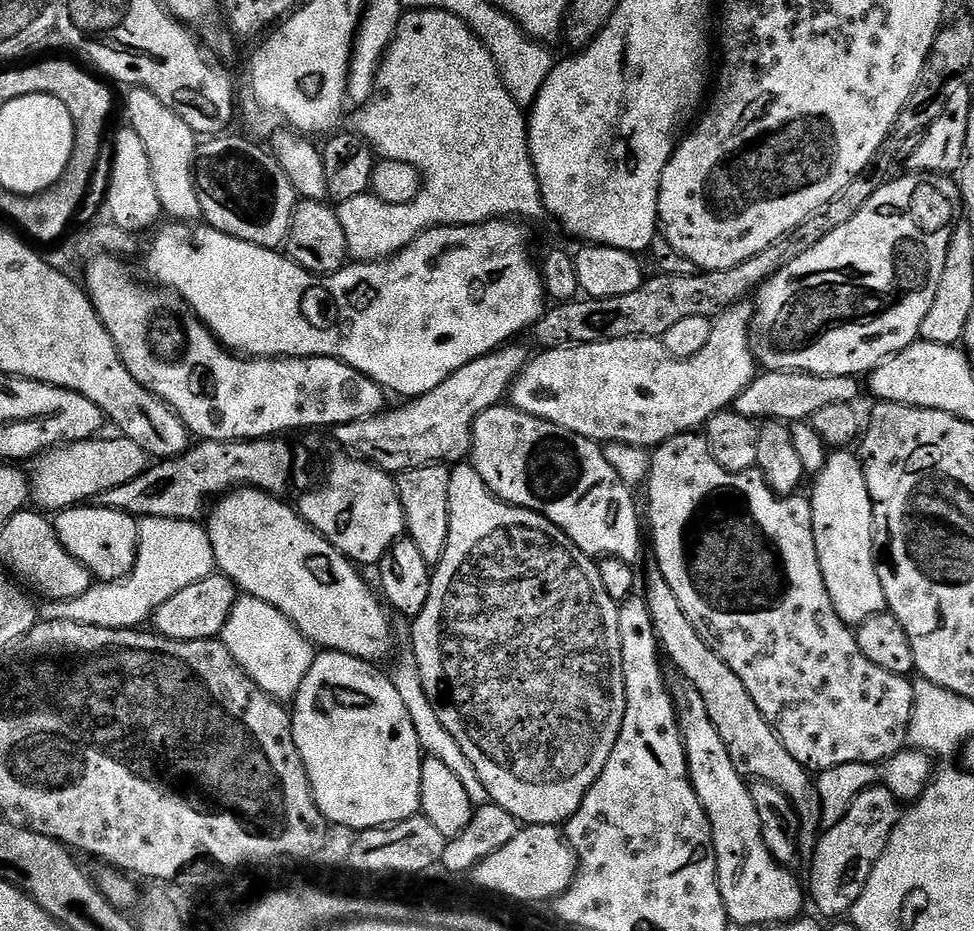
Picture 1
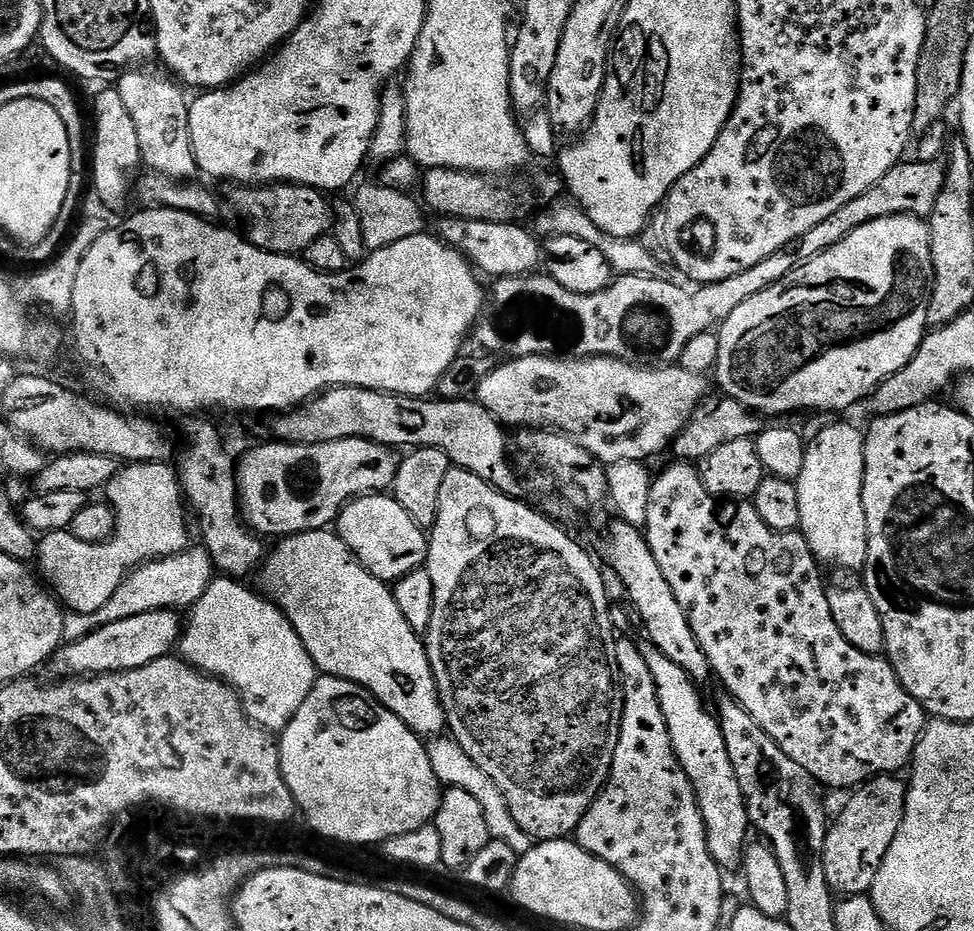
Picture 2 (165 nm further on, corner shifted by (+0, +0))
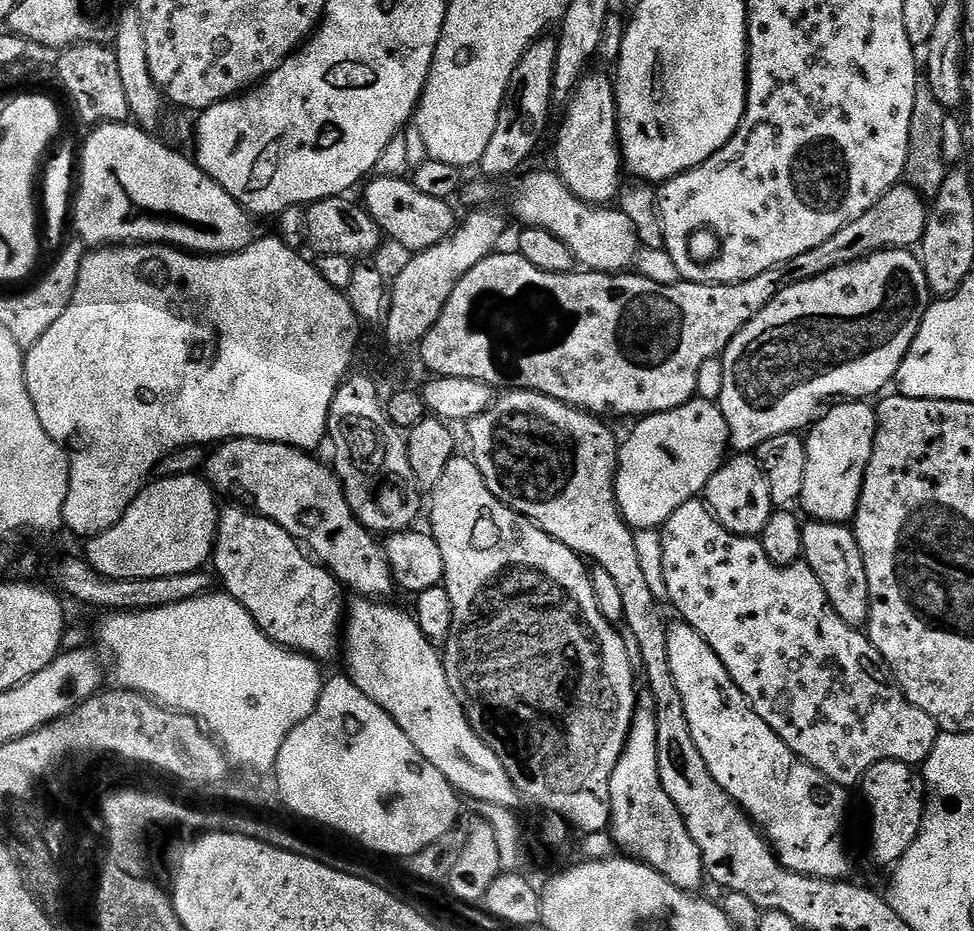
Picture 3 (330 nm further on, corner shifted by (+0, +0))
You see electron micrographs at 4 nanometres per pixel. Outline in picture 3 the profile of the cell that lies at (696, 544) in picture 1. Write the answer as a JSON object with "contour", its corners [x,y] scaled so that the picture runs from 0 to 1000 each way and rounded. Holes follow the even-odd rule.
{"contour":[[[715,535],[704,538],[700,544],[696,544],[696,548],[692,548],[692,552],[688,552],[688,556],[680,565],[678,581],[680,582],[680,612],[686,635],[685,648],[688,647],[694,652],[694,657],[698,661],[695,663],[701,669],[717,677],[717,681],[725,685],[733,702],[741,707],[741,715],[745,715],[749,728],[754,728],[758,741],[762,741],[762,745],[767,750],[769,758],[778,767],[778,771],[782,771],[782,776],[786,776],[786,780],[791,780],[791,784],[795,784],[795,788],[799,788],[799,793],[803,793],[803,797],[811,801],[816,812],[828,817],[835,827],[842,830],[847,839],[855,838],[858,842],[875,842],[875,844],[882,843],[889,827],[893,827],[893,823],[901,818],[921,816],[933,823],[948,822],[957,809],[957,802],[963,789],[959,771],[943,763],[943,758],[938,758],[928,749],[927,743],[914,729],[907,707],[891,689],[890,682],[884,676],[874,675],[869,668],[864,668],[864,664],[860,664],[860,660],[856,660],[856,651],[852,651],[848,642],[848,634],[844,634],[844,625],[840,625],[840,617],[836,617],[836,612],[832,612],[830,606],[824,604],[804,608],[794,606],[779,579],[771,576],[755,576],[754,573],[746,571],[728,550],[726,541]]]}

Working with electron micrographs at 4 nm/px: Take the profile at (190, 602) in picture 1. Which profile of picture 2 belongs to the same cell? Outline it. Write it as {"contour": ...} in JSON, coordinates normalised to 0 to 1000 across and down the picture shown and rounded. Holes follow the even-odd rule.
{"contour":[[[167,653],[150,660],[138,660],[138,664],[125,664],[121,668],[104,670],[97,679],[83,682],[78,689],[59,696],[51,716],[62,728],[93,728],[104,724],[130,724],[151,718],[154,711],[165,709],[184,693],[187,666],[180,656]]]}

